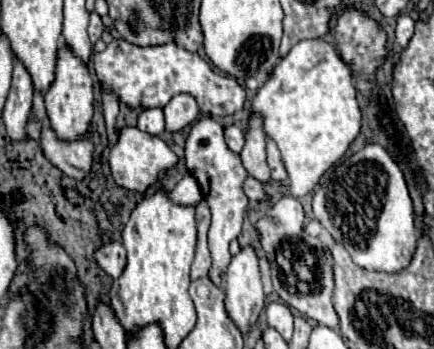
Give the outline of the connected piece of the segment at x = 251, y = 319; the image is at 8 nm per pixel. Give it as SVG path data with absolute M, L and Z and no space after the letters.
M251 247L241 249L225 273L225 311L241 333L249 333L265 309L259 265Z

